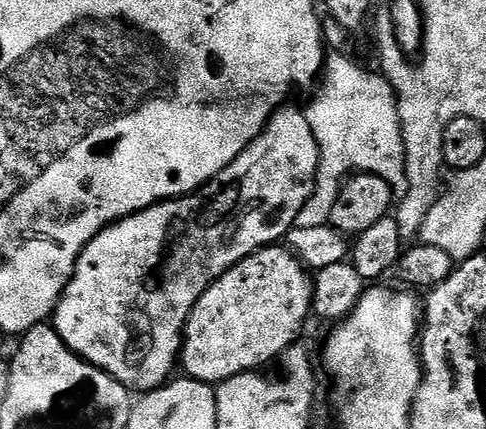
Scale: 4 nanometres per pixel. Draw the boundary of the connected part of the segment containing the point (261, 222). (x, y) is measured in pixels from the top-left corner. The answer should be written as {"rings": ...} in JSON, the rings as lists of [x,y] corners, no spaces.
{"rings":[[[282,107],[273,112],[259,136],[227,168],[219,171],[219,175],[212,177],[197,192],[188,193],[186,197],[173,197],[169,201],[160,201],[157,205],[152,205],[143,211],[133,213],[130,217],[116,221],[113,225],[108,225],[103,229],[99,235],[95,235],[95,239],[91,239],[91,243],[85,245],[84,251],[77,260],[73,277],[67,283],[67,287],[57,304],[57,310],[53,312],[51,318],[54,331],[63,339],[63,343],[67,343],[67,347],[76,357],[83,358],[87,364],[103,370],[104,373],[110,373],[115,380],[126,385],[130,391],[137,392],[138,389],[138,394],[141,395],[148,393],[151,389],[160,389],[174,376],[173,368],[176,370],[179,365],[181,342],[185,335],[185,321],[191,315],[197,300],[232,265],[237,265],[243,259],[247,259],[253,253],[256,253],[257,250],[265,248],[266,245],[276,245],[282,239],[288,238],[290,229],[297,224],[299,211],[303,211],[303,207],[307,207],[307,199],[311,199],[311,195],[315,191],[319,159],[321,158],[319,143],[311,131],[308,119],[305,117],[305,109],[301,107],[299,109],[289,108]]]}

